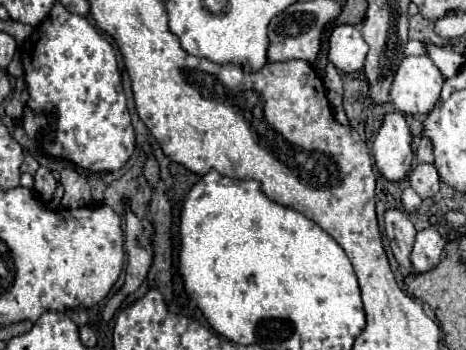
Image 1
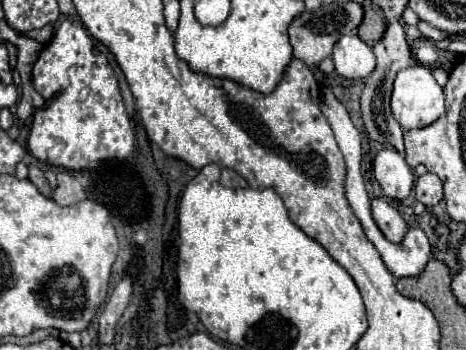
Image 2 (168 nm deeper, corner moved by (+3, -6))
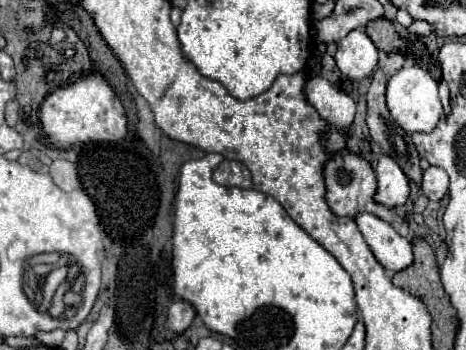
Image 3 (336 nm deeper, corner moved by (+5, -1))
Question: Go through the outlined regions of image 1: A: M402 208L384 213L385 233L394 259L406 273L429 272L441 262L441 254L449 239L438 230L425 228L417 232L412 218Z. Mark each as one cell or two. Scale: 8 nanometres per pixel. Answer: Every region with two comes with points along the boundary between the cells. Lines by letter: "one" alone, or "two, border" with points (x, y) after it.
A: two, border (417, 232), (410, 253), (411, 266), (414, 271)

